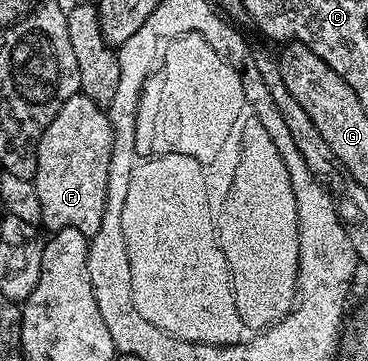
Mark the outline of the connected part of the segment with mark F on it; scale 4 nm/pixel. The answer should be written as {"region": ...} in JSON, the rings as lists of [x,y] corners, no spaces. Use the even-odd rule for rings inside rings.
{"region":[[[81,94],[68,98],[68,102],[64,102],[60,106],[60,110],[55,112],[52,122],[46,126],[44,134],[38,139],[38,153],[36,154],[36,174],[32,181],[32,191],[36,194],[36,198],[40,198],[40,210],[42,211],[42,224],[50,227],[50,230],[60,228],[79,228],[82,233],[91,238],[96,236],[100,230],[100,222],[102,221],[102,212],[106,209],[106,176],[110,173],[110,151],[112,150],[112,142],[114,141],[114,132],[110,129],[110,118],[105,111],[100,110],[100,105],[94,100],[89,100],[87,96]]]}

